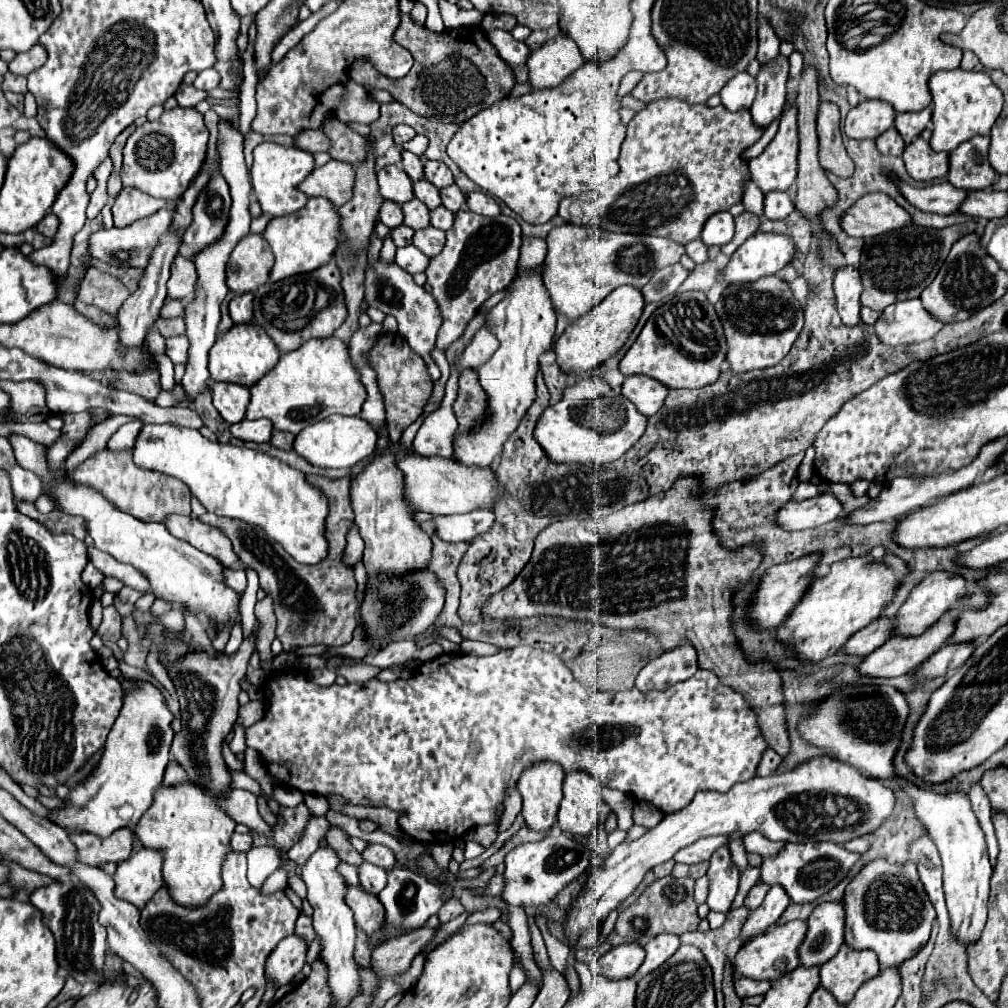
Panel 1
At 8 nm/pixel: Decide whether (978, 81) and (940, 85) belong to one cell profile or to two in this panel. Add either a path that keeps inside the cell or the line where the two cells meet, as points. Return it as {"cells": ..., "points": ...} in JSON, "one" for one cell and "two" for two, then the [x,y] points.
{"cells":"one","points":[[952,89],[942,83]]}

